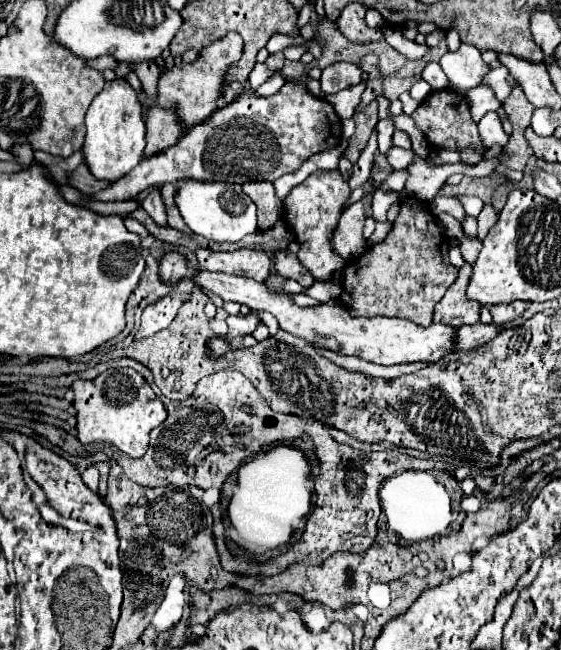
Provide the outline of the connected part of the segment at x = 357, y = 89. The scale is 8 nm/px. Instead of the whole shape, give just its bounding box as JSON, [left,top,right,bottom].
[325,81,365,119]

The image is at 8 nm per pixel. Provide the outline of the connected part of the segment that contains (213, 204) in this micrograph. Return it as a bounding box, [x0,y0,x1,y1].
[175,179,257,243]

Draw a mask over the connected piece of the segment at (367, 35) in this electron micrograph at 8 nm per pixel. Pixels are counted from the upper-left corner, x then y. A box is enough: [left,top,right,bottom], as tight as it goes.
[337,3,381,43]

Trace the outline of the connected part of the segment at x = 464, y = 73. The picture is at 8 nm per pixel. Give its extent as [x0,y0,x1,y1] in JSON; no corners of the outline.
[439,43,489,89]

